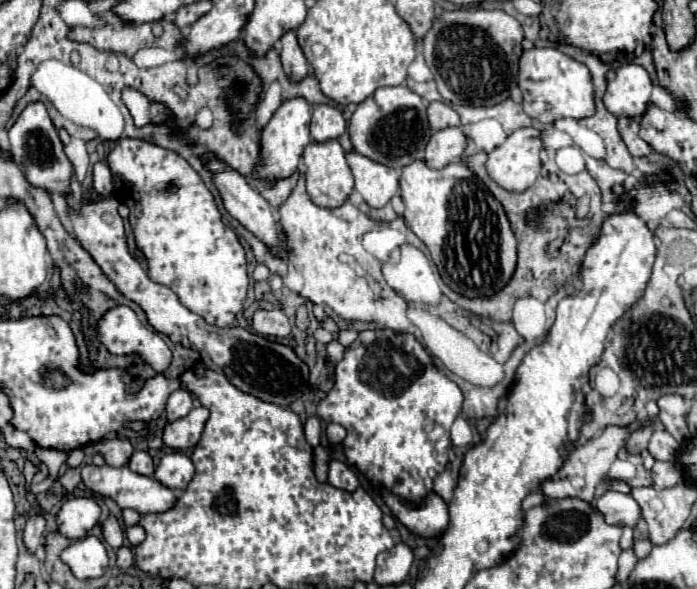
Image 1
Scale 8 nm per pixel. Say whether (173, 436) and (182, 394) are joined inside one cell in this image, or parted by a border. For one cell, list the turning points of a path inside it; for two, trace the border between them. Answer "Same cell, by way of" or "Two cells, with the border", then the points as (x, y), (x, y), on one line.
Two cells, with the border (166, 422), (172, 422), (176, 419), (181, 419), (182, 417), (185, 417), (193, 408)

